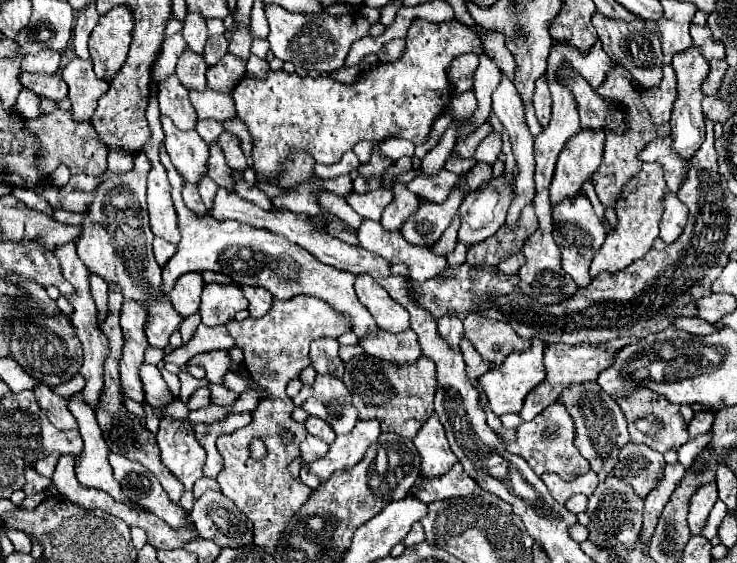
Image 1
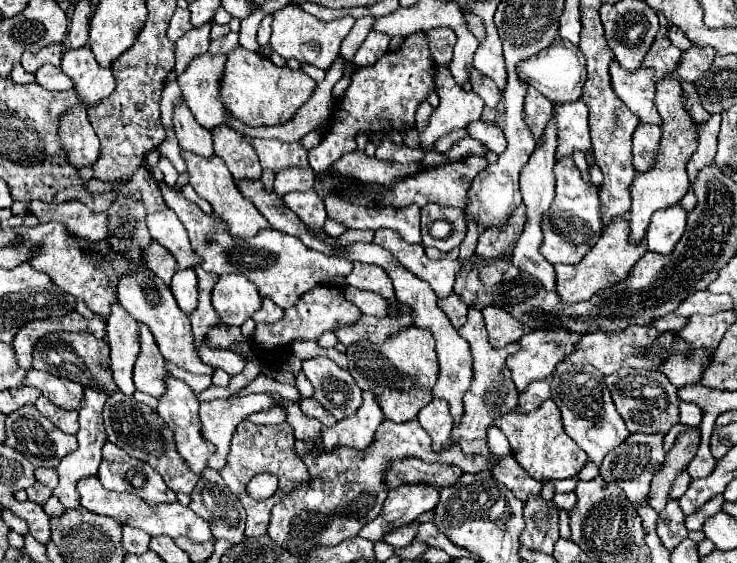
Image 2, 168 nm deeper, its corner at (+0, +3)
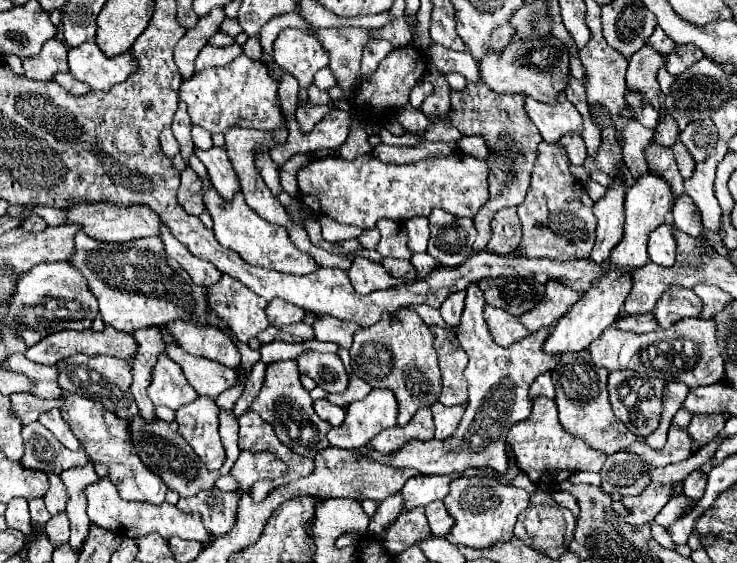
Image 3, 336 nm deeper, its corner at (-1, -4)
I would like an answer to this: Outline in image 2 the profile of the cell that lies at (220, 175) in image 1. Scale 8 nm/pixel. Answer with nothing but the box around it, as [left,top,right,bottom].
[241,181,331,253]

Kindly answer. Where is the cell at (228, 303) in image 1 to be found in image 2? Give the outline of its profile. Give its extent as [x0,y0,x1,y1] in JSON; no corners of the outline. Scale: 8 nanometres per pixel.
[213,275,261,327]

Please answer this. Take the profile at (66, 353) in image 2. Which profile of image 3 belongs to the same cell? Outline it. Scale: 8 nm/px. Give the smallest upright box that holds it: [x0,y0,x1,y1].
[56,354,138,420]

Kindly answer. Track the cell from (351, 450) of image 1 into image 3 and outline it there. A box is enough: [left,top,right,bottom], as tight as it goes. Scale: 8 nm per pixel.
[328,388,398,450]

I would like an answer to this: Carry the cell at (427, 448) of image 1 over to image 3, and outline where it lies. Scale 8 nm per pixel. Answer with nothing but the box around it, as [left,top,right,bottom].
[432,402,466,440]

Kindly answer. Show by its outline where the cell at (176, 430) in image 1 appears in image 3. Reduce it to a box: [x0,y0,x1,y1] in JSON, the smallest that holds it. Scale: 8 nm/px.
[176,396,224,470]

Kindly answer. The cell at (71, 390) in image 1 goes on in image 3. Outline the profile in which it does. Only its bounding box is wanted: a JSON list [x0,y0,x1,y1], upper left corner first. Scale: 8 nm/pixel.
[62,390,166,504]

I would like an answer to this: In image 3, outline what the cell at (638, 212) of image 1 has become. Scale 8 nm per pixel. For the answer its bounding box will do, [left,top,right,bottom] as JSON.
[520,280,580,332]

